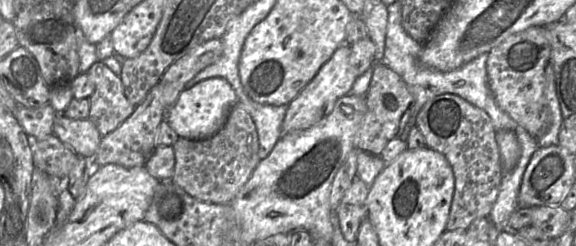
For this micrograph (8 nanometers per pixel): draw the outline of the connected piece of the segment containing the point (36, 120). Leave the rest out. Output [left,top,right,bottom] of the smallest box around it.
[16,104,57,140]

